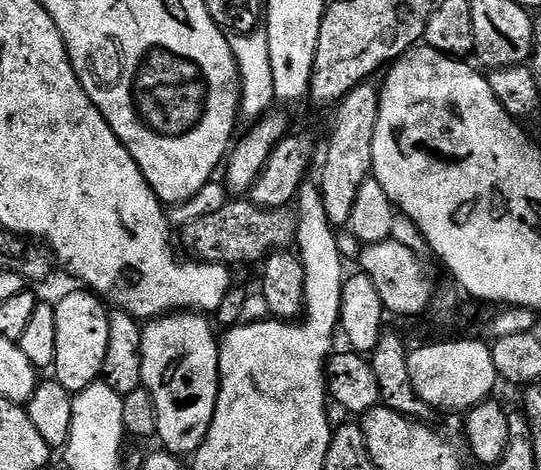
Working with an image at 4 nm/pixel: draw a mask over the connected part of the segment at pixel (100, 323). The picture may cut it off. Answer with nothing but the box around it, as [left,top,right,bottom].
[54,291,110,395]

